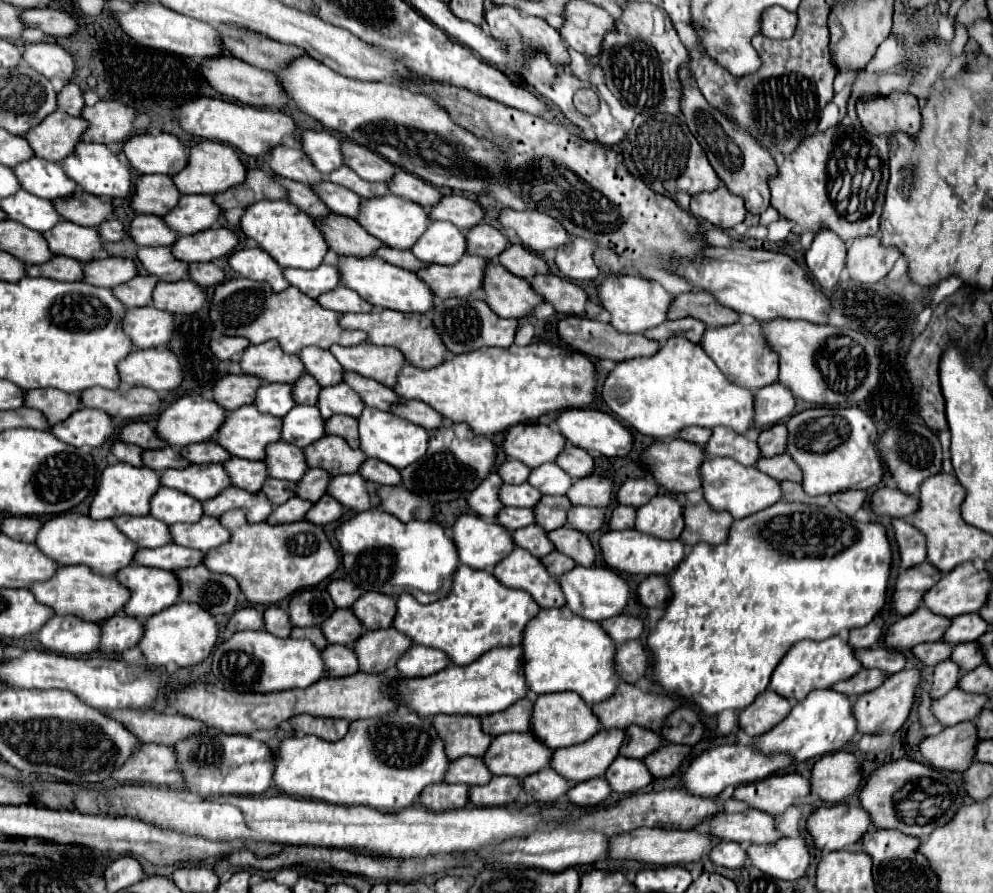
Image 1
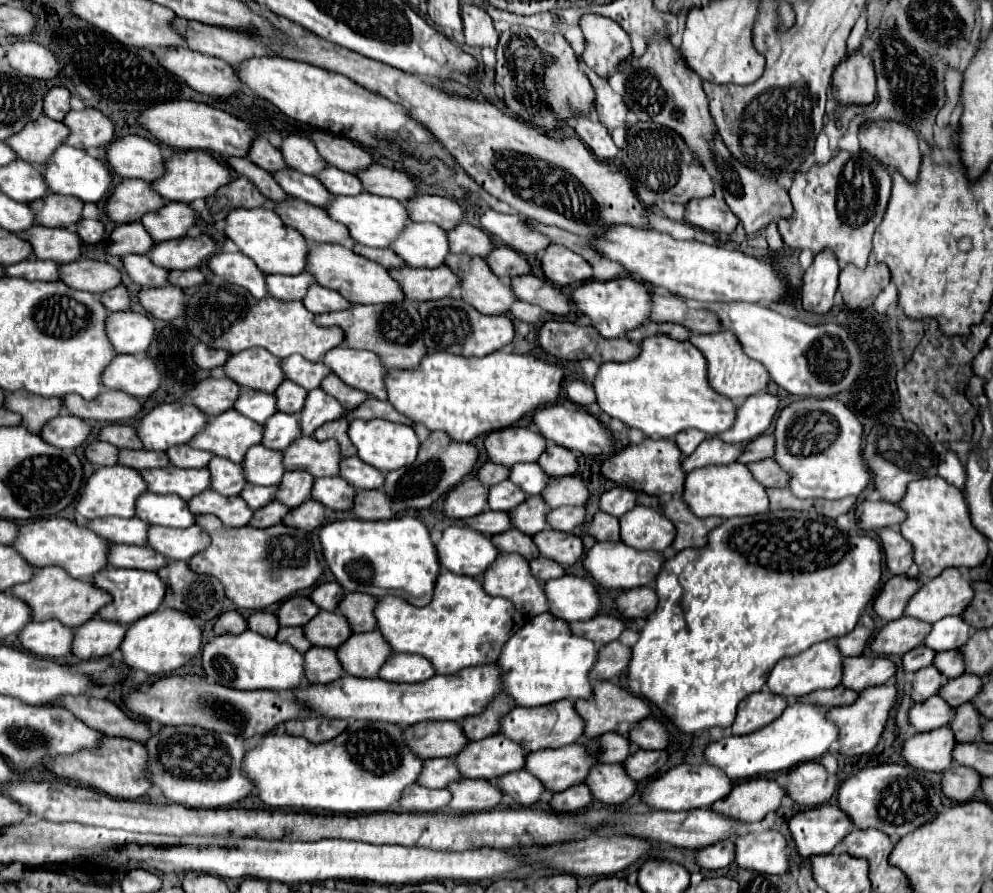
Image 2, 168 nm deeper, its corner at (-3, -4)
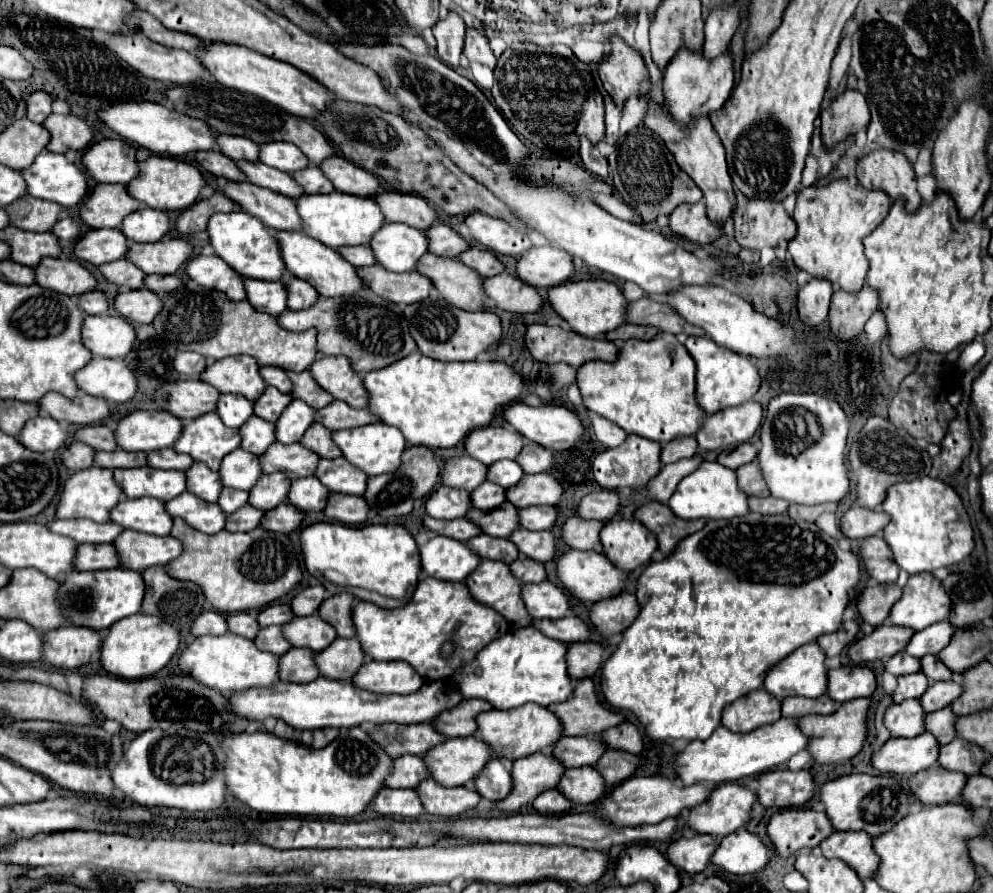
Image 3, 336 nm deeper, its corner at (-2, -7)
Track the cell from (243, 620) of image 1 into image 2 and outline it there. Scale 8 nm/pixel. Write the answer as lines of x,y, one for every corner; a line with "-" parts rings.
224,611
224,613
216,619
216,623
214,623
214,627
212,627
212,631
214,631
216,635
242,633
242,631
246,631
246,629
248,629
246,619
244,619
242,613
238,613
238,611

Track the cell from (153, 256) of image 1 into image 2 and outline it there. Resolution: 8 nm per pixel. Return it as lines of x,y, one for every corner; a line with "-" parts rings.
126,255
122,257
128,277
140,287
162,287
168,285
168,271
156,267
146,255

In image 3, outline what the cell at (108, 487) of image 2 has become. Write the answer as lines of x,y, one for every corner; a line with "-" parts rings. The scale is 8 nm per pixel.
93,466
87,470
75,472
61,494
61,502
57,506
57,518
89,518
95,522
109,522
111,510
121,502
123,498
123,488
115,482
113,470

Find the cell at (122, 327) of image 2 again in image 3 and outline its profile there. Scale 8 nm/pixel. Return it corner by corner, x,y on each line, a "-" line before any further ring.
87,316
83,344
101,358
125,358
135,344
135,328
121,316

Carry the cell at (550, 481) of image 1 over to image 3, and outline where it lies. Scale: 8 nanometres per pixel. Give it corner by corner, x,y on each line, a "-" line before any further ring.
499,460
499,464
491,464
487,472
487,480
493,480
495,484
503,488
511,488
521,482
525,476
523,468
515,460

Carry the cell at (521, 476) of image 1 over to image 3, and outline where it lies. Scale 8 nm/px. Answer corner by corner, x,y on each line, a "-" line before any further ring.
471,456
451,458
443,464
441,480
447,486
465,488
465,490
473,492
479,484
483,484
487,480
487,466

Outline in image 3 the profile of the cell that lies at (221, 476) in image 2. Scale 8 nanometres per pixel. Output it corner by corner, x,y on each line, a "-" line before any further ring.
195,462
185,474
189,482
189,492
195,492
195,496
203,496
203,500
207,502
217,502
223,490
219,472
213,472
211,468
207,468
207,464

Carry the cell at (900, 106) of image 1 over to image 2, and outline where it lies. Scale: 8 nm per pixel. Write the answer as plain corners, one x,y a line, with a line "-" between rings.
888,121
884,129
876,123
862,127
858,135
860,147
872,153
884,167
900,171
910,183
916,183
920,171
918,135
904,123

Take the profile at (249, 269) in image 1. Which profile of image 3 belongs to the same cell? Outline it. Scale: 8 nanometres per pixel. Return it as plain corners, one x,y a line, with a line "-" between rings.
209,243
203,247
200,255
189,260
187,274
191,276
191,280
195,280
205,288
219,288
235,302
247,300
243,284
245,278
239,272
235,272
231,266
227,266
227,262
214,253

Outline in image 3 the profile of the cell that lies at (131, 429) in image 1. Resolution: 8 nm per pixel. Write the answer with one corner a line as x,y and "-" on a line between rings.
97,424
97,426
85,426
81,430
77,430
75,434
83,444
95,448
95,450
117,450
117,442
115,442
115,432
111,428
107,428
105,424

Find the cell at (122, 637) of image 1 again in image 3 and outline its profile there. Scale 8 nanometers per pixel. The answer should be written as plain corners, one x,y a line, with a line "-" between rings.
63,626
43,636
45,662
57,668
79,668
85,666
93,654
101,652
101,634
91,628

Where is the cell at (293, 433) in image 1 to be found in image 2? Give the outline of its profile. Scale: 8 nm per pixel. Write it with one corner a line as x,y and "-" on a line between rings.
274,413
264,423
264,441
262,445
268,449
284,451
296,437
300,437
300,421
296,415
288,413

